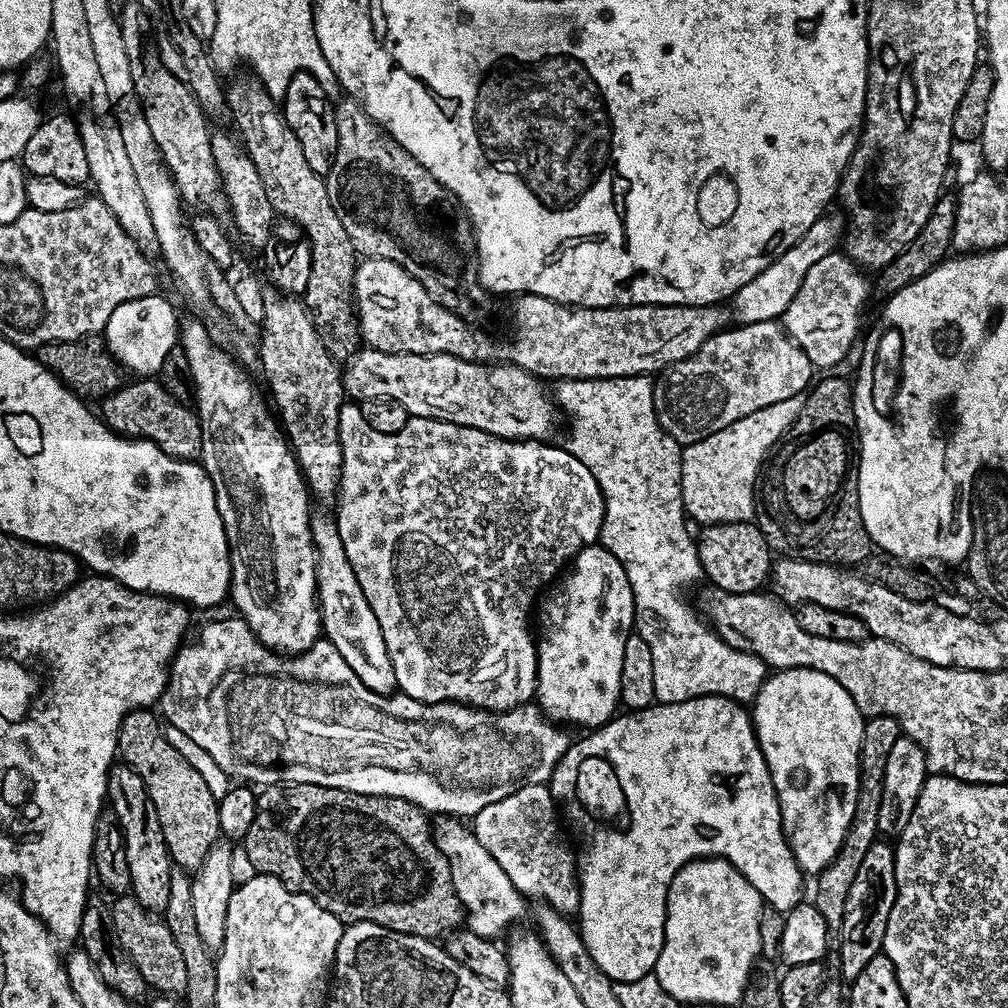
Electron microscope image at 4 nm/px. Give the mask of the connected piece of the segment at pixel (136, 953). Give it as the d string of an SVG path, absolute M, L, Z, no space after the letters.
M130 894L117 895L113 900L116 901L110 907L110 923L120 949L130 958L130 962L138 966L142 978L153 993L183 997L186 990L186 965L182 962L182 950L178 950L178 942L174 942L174 934L170 934L167 924L146 911Z

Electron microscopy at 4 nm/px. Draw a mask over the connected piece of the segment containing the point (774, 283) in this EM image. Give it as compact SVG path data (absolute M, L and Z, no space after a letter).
M831 214L821 216L814 222L814 226L810 226L810 230L806 230L806 234L802 234L798 242L794 242L794 246L790 246L790 250L786 250L786 254L782 254L774 263L766 266L762 274L746 282L746 286L742 286L731 296L731 315L735 319L737 316L740 324L753 324L767 320L779 321L784 315L786 306L794 302L794 294L798 294L798 286L802 286L802 280L809 273L810 266L815 266L821 258L826 258L826 254L837 251L845 232L846 224L841 217L839 220Z

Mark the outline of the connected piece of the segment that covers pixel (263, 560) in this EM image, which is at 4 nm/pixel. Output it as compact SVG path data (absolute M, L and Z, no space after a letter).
M192 320L188 325L183 325L182 328L182 346L186 350L186 358L190 358L190 372L194 374L194 382L196 383L196 391L194 393L194 408L198 413L200 418L200 425L202 426L202 450L200 451L199 459L202 461L202 467L204 469L204 473L208 475L210 478L210 482L214 486L214 494L216 495L216 505L218 506L218 514L222 518L222 522L224 523L224 529L226 530L226 538L228 539L228 557L230 558L230 562L232 563L232 586L230 589L230 600L231 603L236 603L236 608L238 611L239 619L242 619L247 622L250 626L250 630L252 633L258 637L260 641L263 642L268 648L272 649L273 652L277 654L299 654L301 652L305 652L308 648L312 647L313 644L316 643L317 640L321 639L322 629L320 627L320 610L318 607L318 601L316 599L316 546L312 542L312 516L310 515L310 511L308 512L308 500L310 501L310 494L306 489L306 485L304 483L303 477L300 475L299 465L296 463L296 457L293 456L292 451L290 449L290 445L281 429L277 426L277 423L271 420L268 417L268 408L269 405L266 403L264 405L264 400L262 397L256 393L256 388L252 385L252 380L247 376L245 369L241 367L239 363L235 359L232 360L227 356L226 353L223 352L222 349L216 348L215 344L212 342L212 336L208 333L207 328L199 324L198 321Z

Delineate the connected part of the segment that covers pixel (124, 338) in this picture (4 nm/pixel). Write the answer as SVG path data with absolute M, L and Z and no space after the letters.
M153 294L146 298L134 298L130 302L122 302L114 314L110 314L110 322L106 322L102 333L112 357L120 364L121 369L140 378L152 378L159 373L162 358L170 354L170 350L178 344L178 324L176 328L176 308L161 294Z

